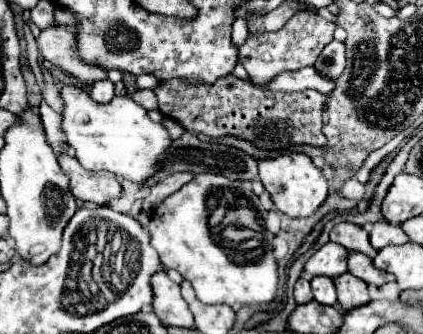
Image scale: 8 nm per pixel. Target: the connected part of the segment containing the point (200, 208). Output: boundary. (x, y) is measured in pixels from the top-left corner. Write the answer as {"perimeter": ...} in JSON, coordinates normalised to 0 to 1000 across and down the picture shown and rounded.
{"perimeter":[[[470,518],[418,578],[400,584],[362,638],[352,668],[357,734],[376,757],[381,787],[395,805],[418,805],[461,865],[466,895],[485,913],[631,913],[655,883],[655,781],[641,746],[622,751],[608,781],[551,787],[537,757],[499,716],[494,692],[494,596],[574,596],[574,608],[598,608],[608,590],[570,542],[541,542],[527,524]]]}

